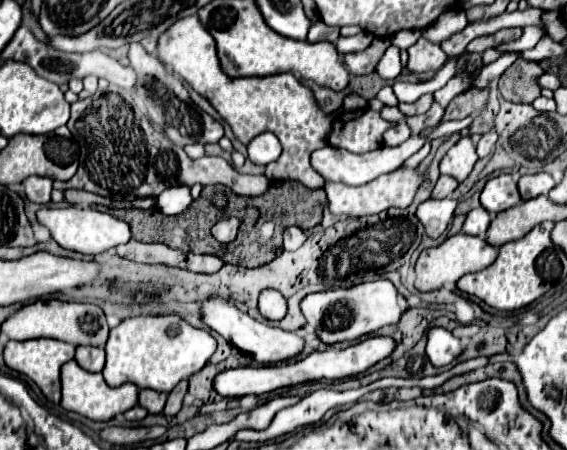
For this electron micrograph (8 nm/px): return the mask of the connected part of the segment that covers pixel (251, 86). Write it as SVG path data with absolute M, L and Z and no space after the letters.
M186 16L176 20L158 38L158 58L166 68L188 82L200 96L204 96L214 110L230 124L234 136L248 144L262 132L272 132L280 144L282 154L278 160L266 164L264 176L268 180L296 180L306 188L324 188L326 180L310 168L310 152L328 144L332 130L332 118L324 114L310 88L300 84L290 72L274 74L266 78L230 78L222 72L216 56L214 38L198 24L198 16Z

